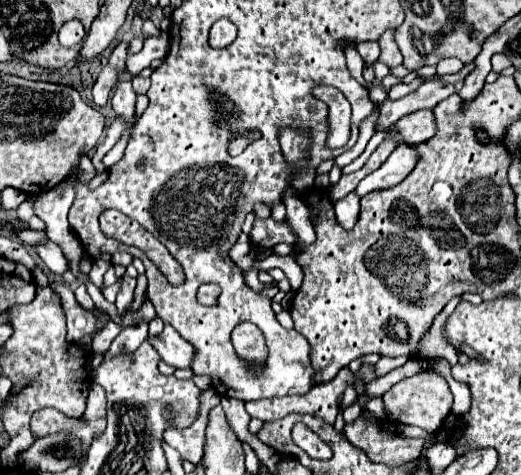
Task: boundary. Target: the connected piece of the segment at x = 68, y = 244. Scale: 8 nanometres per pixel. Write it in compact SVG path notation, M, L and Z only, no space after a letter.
M70 189L60 191L60 193L56 193L56 191L46 193L44 197L38 199L36 215L42 217L42 221L46 223L46 227L48 227L48 233L46 233L48 239L54 241L54 243L58 243L58 247L62 249L64 257L68 259L70 269L76 275L76 279L80 279L86 285L86 289L88 289L90 297L94 299L94 303L104 307L106 299L102 297L100 289L94 287L94 283L90 281L90 277L84 275L84 273L80 273L80 269L78 269L78 263L82 259L82 243L78 243L76 233L72 233L72 229L68 225L68 219L66 219L68 217L68 209L70 209L72 199L74 199L72 195L74 193Z

